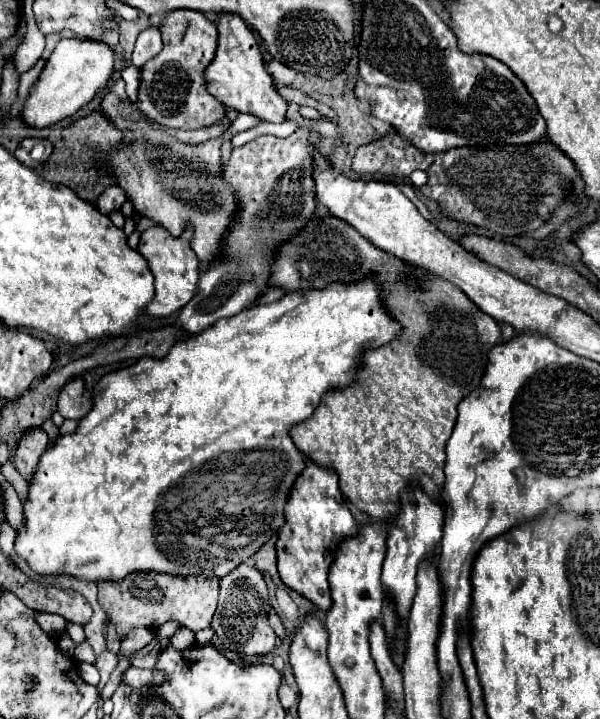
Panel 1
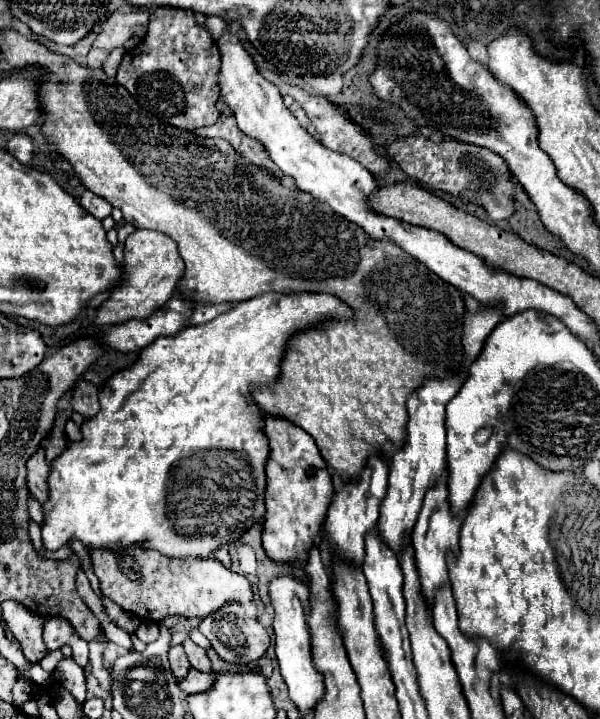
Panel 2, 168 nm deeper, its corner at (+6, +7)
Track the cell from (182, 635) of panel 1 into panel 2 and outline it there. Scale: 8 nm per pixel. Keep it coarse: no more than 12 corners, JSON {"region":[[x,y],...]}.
{"region":[[189,638],[181,642],[193,668],[211,672],[211,660]]}

